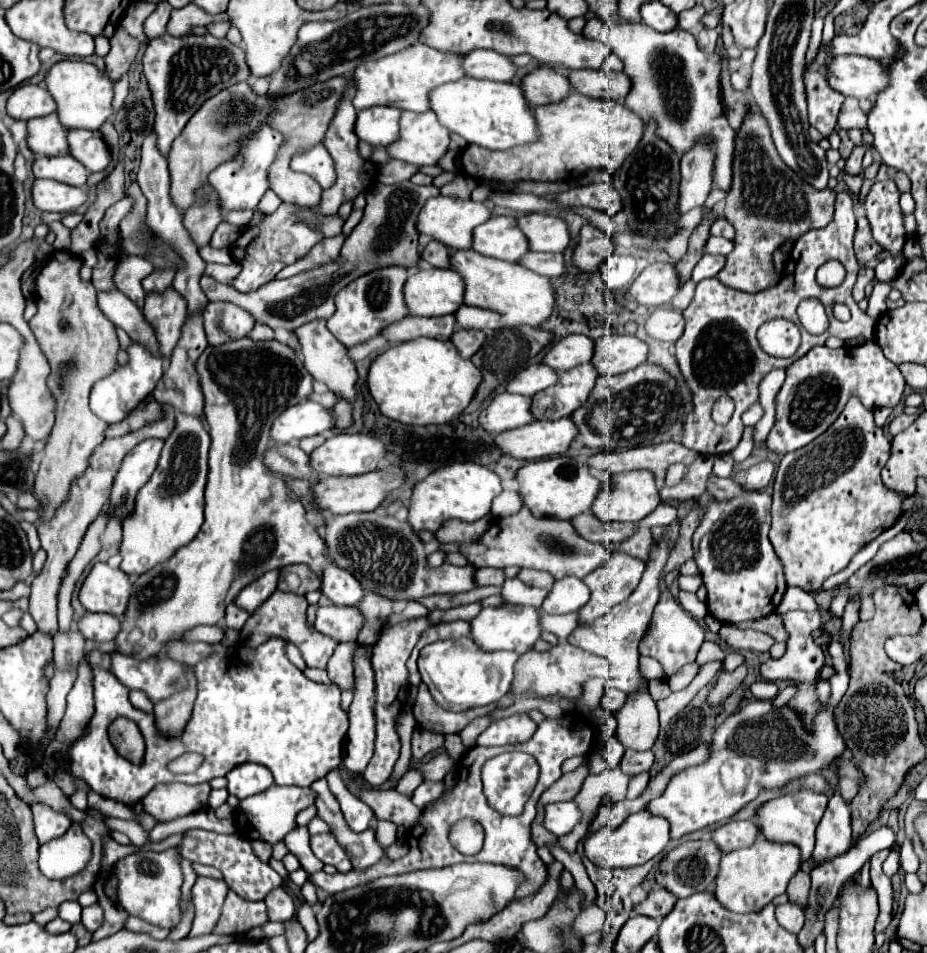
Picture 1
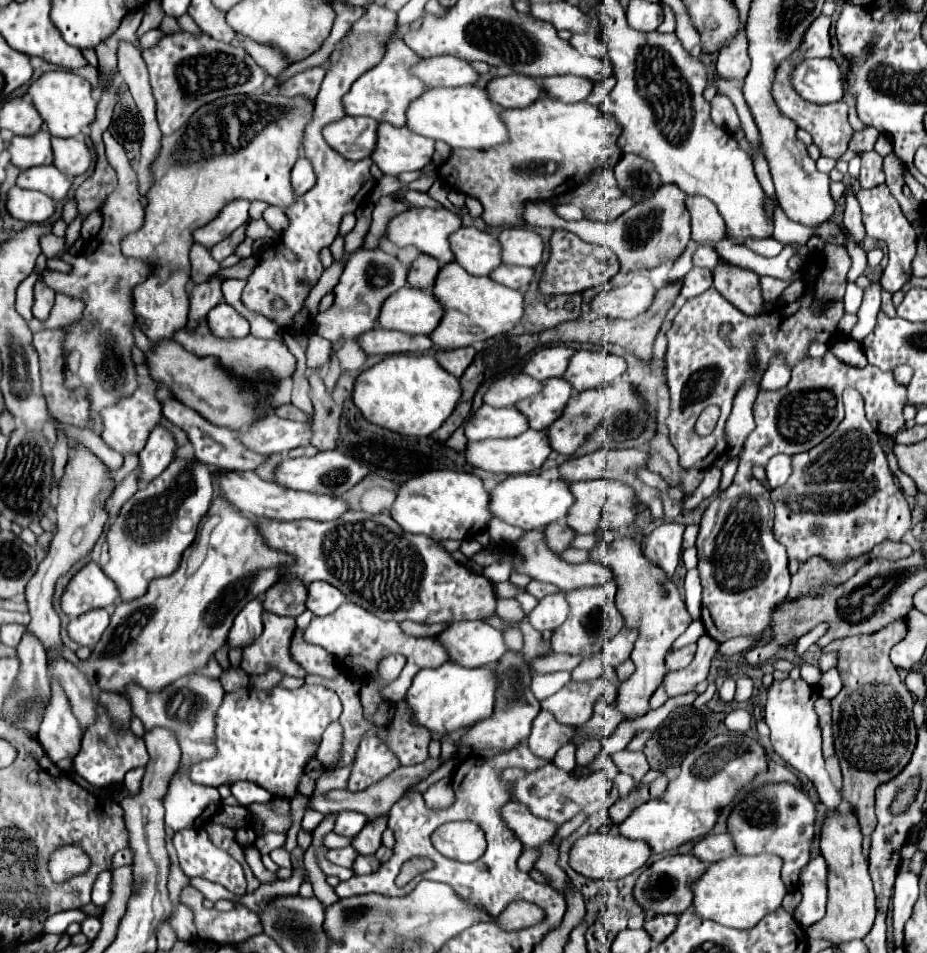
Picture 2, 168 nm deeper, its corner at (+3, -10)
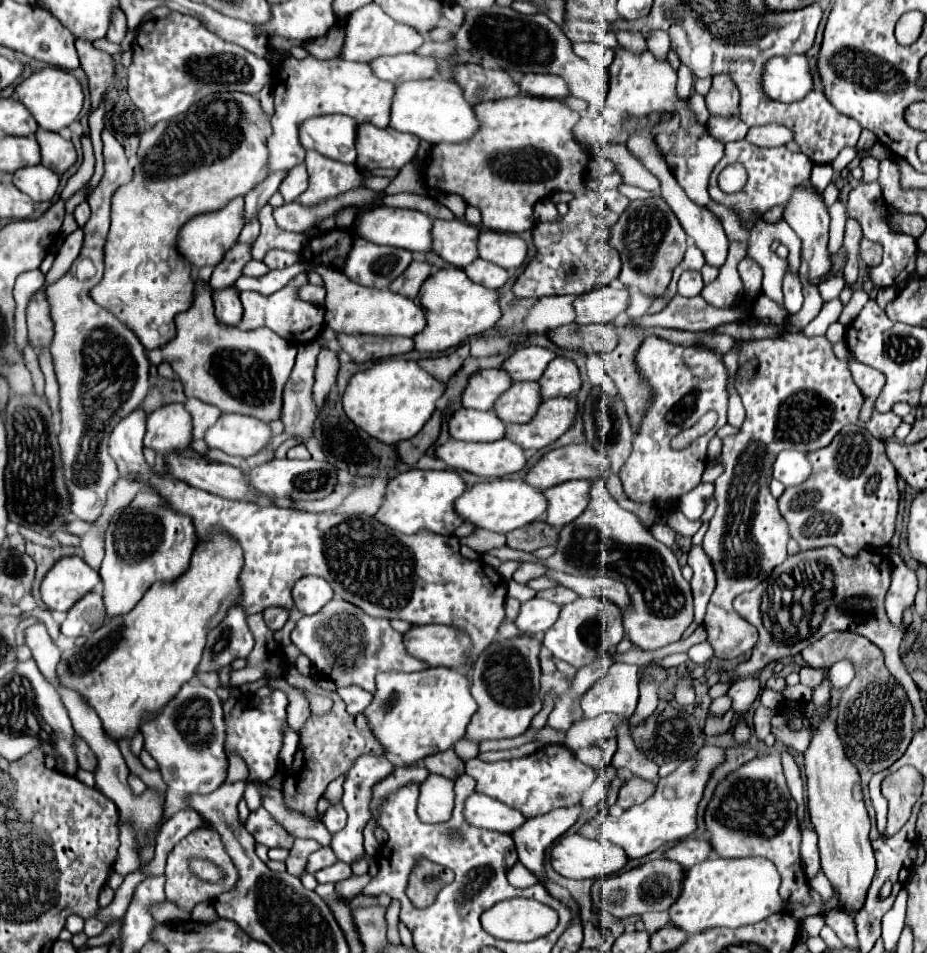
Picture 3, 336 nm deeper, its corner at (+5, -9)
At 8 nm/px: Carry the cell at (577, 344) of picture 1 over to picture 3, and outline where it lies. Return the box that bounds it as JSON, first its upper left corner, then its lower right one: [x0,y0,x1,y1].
[501,345,555,381]

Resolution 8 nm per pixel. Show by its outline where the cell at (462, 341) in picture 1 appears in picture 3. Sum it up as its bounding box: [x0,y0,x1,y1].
[417,345,469,383]

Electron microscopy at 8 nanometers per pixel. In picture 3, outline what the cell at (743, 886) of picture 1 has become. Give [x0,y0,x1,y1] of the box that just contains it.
[669,857,785,933]

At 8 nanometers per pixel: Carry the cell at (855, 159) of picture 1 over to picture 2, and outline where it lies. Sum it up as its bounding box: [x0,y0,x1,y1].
[845,188,865,242]

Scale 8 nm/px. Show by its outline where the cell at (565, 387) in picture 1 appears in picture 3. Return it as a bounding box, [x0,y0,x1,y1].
[493,381,541,423]

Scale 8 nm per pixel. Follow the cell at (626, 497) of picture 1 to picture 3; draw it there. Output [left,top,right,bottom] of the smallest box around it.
[543,479,589,527]

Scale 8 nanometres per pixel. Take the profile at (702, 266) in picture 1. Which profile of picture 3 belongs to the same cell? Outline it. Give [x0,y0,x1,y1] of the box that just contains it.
[679,271,703,297]

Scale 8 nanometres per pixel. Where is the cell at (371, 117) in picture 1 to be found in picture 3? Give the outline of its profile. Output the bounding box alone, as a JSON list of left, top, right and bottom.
[299,115,357,163]

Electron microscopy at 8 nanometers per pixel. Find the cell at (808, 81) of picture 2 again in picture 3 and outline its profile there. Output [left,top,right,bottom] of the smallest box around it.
[761,55,813,103]

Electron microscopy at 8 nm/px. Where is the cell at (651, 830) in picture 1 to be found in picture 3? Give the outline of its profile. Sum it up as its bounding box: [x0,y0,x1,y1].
[551,835,627,879]

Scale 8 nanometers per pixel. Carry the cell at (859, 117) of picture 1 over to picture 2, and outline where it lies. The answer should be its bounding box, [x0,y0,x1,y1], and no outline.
[849,126,879,154]

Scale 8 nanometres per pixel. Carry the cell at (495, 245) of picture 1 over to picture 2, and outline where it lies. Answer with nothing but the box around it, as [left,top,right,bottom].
[451,226,501,276]

